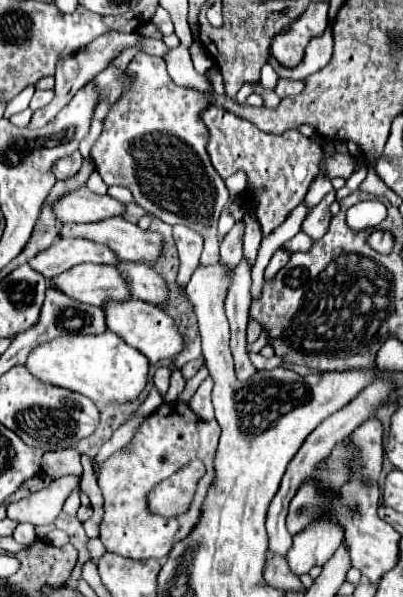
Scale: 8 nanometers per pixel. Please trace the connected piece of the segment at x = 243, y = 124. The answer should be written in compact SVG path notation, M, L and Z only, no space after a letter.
M219 105L207 107L203 111L203 121L209 129L207 151L213 167L223 179L231 177L237 171L247 173L247 191L251 193L251 199L247 203L255 207L263 235L273 233L285 221L285 217L305 199L311 181L319 173L317 163L321 155L325 155L323 149L299 131L287 131L277 137L271 133L263 133L249 121L239 119L237 115L221 109Z

